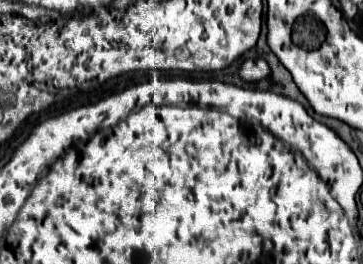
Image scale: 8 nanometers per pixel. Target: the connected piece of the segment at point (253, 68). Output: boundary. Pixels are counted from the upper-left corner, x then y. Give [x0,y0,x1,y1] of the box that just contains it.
[238,59,270,81]

